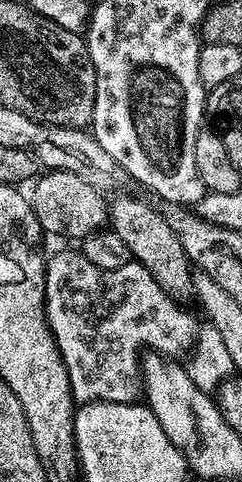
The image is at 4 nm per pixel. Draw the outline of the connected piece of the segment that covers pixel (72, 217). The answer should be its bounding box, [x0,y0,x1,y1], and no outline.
[31,169,107,241]

